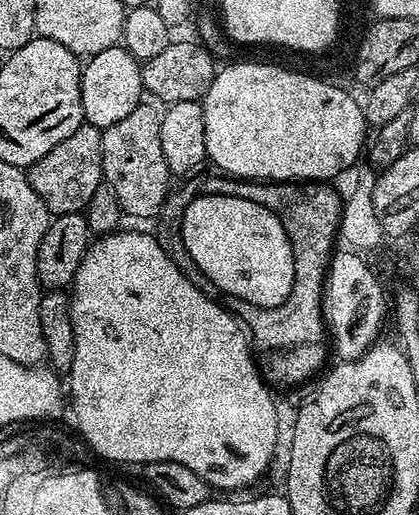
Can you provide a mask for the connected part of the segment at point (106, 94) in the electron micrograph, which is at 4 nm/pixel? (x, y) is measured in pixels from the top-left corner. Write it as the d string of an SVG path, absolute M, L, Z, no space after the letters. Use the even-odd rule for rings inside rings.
M121 44L90 56L82 67L83 119L101 131L124 120L124 116L128 116L128 112L132 112L143 101L142 67L143 63Z

